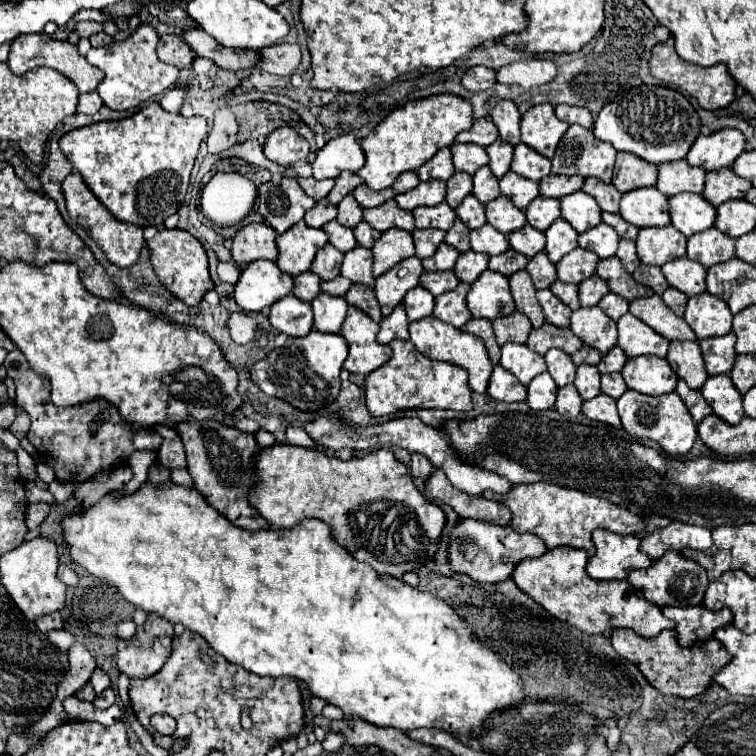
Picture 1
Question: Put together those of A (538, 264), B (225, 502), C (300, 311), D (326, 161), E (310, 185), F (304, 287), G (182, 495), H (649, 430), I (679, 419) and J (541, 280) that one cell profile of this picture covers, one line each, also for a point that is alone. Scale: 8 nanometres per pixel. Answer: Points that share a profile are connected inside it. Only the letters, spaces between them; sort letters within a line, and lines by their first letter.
A J
B
C
D
E
F
G
H I

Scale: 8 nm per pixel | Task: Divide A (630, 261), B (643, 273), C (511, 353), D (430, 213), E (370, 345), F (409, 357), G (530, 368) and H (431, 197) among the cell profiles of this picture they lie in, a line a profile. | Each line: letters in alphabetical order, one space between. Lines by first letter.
A
B
C G
D
E
F
H

